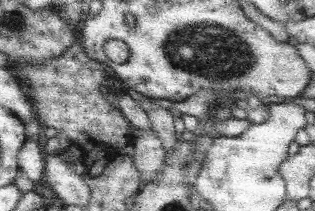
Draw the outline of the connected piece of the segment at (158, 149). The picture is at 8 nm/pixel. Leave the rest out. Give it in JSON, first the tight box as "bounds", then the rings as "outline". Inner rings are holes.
{"bounds":[134,130,166,185],"outline":[[[134,130],[134,166],[139,170],[141,181],[144,185],[149,183],[163,169],[166,161],[166,152],[152,132],[141,132]]]}

